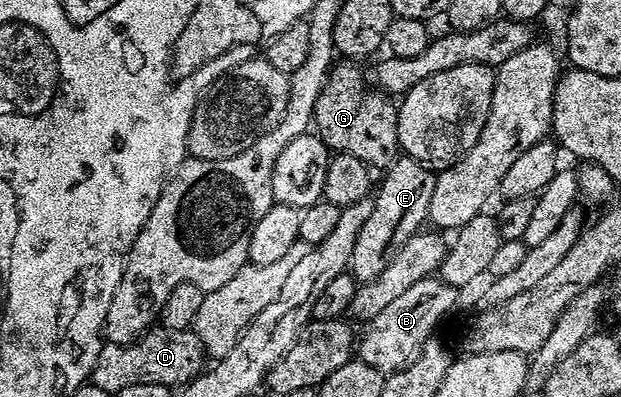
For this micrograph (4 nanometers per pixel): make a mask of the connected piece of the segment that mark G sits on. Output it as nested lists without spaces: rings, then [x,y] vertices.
[[[339,61],[328,71],[321,97],[317,97],[313,127],[332,152],[357,157],[372,169],[386,169],[401,155],[397,137],[399,109],[386,91],[367,88],[367,79],[359,67],[351,61]]]

